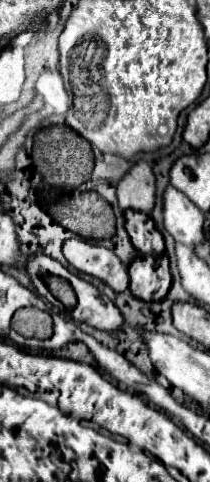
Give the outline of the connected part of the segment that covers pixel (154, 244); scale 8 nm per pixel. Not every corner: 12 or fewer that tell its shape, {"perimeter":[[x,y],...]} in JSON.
{"perimeter":[[125,211],[133,247],[145,255],[165,251],[149,215]]}

